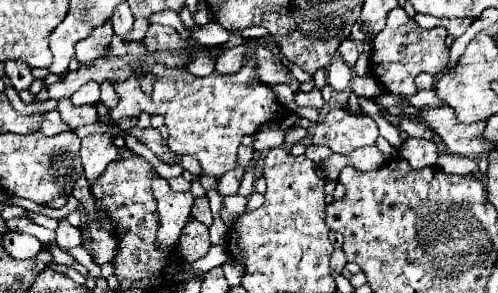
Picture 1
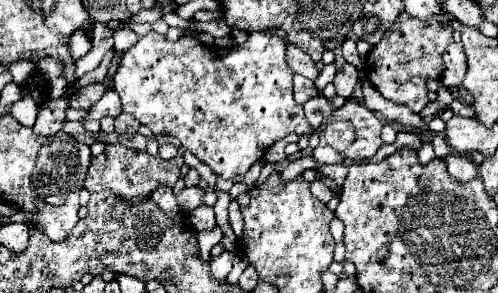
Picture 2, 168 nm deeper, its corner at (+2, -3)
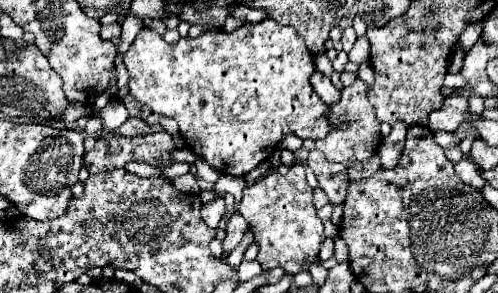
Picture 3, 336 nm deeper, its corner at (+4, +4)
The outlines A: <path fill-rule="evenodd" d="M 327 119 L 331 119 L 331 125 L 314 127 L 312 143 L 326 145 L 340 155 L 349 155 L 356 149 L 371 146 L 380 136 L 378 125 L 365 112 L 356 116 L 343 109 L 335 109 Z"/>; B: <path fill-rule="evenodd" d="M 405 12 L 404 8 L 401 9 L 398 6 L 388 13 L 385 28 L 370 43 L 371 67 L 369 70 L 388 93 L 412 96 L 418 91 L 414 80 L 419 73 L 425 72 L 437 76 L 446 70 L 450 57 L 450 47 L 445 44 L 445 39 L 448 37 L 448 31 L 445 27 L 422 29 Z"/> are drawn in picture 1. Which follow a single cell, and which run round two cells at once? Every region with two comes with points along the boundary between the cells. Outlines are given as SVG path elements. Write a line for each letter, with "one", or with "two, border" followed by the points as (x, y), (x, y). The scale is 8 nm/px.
A: one
B: one

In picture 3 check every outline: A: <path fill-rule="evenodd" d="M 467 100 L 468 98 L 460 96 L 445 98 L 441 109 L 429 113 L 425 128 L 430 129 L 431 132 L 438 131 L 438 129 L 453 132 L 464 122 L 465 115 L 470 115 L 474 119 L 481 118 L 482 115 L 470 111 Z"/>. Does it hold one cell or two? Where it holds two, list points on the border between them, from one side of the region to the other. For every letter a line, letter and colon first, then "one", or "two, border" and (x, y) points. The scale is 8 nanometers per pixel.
A: one

